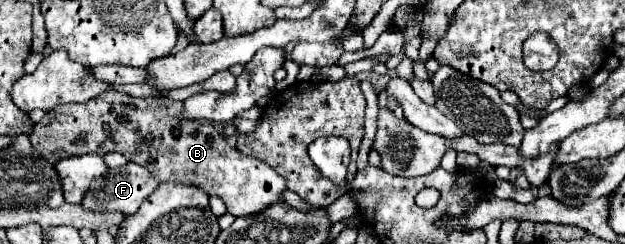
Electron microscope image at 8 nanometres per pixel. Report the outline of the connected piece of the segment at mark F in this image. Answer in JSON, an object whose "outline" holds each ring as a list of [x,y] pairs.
{"outline":[[[129,161],[125,167],[109,169],[107,175],[95,179],[93,187],[89,187],[89,197],[85,195],[81,205],[89,211],[133,215],[157,187],[157,179],[145,167]]]}

